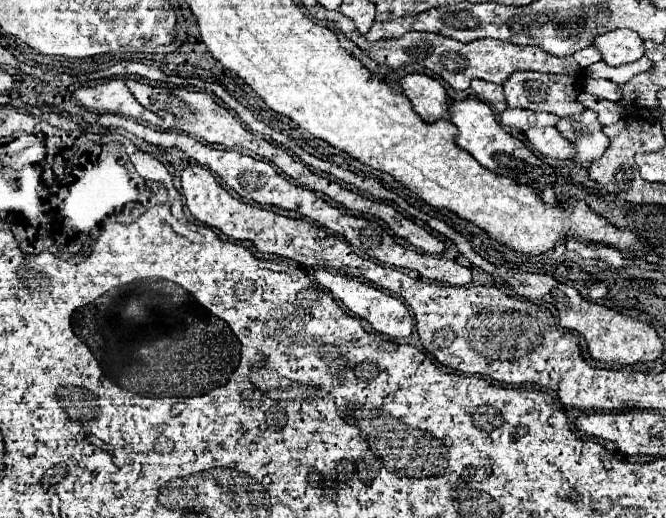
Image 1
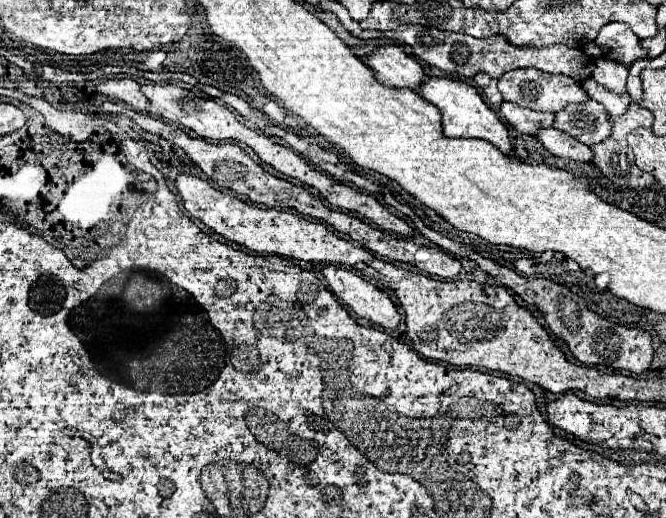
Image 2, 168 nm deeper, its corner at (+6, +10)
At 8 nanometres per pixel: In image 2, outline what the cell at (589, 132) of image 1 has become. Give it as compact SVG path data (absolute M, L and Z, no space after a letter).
M586 100L582 104L568 104L556 114L554 128L572 134L586 146L594 146L610 136L610 116L600 102Z

